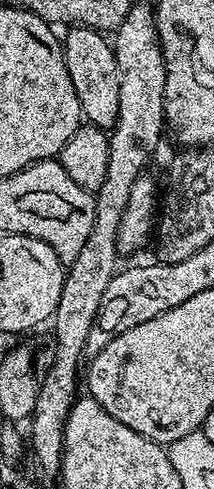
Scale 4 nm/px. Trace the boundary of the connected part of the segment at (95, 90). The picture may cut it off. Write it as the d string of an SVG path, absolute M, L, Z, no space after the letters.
M72 25L65 31L68 32L62 35L64 60L74 93L78 93L81 116L91 126L110 129L118 117L118 61L112 52L112 44L92 27Z

